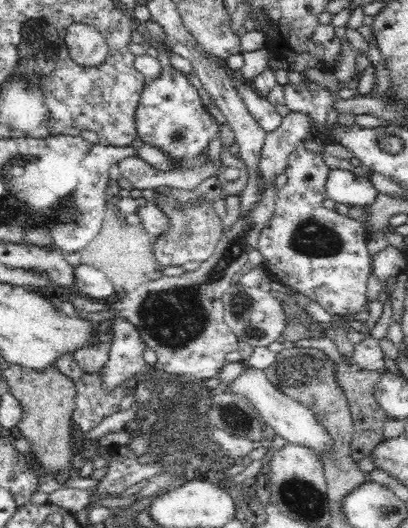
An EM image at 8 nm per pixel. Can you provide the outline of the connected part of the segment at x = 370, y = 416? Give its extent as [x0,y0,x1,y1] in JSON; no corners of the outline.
[322,325,388,462]

